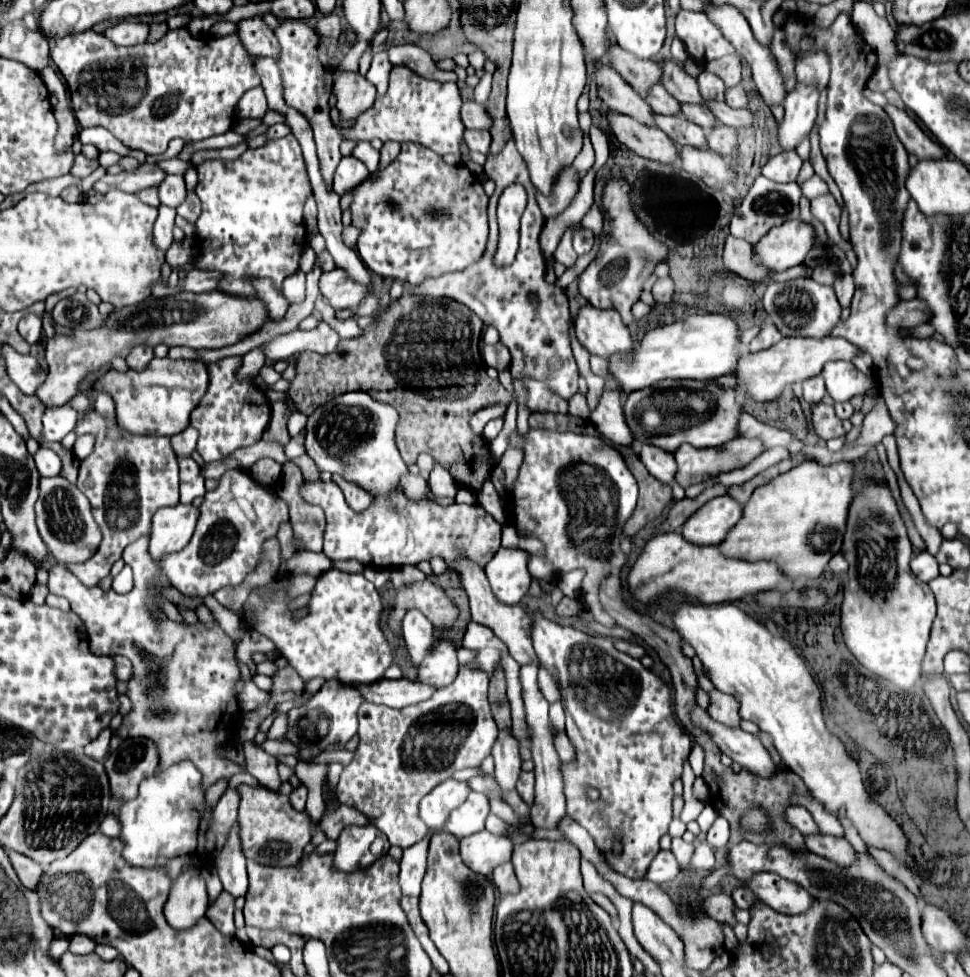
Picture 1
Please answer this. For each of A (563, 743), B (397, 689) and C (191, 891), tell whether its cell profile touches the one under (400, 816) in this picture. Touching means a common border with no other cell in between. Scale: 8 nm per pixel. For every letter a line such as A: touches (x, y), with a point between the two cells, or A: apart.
A: apart
B: touches (403, 706)
C: apart

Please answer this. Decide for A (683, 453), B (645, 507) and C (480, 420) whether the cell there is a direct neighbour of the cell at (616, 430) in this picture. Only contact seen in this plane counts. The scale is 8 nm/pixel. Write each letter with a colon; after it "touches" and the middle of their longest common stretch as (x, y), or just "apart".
A: apart
B: touches (623, 445)
C: apart

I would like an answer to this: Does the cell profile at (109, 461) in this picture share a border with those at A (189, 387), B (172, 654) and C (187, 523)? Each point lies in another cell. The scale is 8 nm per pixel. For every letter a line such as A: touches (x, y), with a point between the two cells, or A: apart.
A: touches (145, 435)
B: touches (78, 578)
C: touches (156, 511)

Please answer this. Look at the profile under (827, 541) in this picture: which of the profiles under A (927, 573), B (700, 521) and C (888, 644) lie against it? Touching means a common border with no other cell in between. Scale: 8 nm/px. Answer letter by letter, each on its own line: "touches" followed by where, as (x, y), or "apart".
A: apart
B: touches (732, 527)
C: touches (845, 522)

